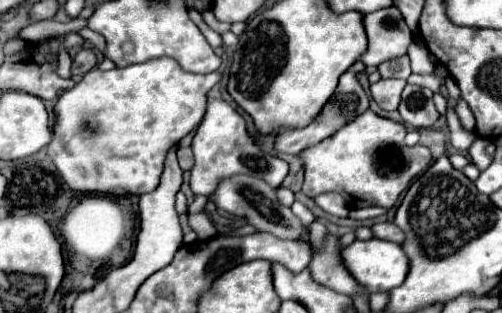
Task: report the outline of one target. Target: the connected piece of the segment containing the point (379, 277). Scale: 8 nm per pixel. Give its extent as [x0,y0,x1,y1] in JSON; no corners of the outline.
[342,238,410,292]

